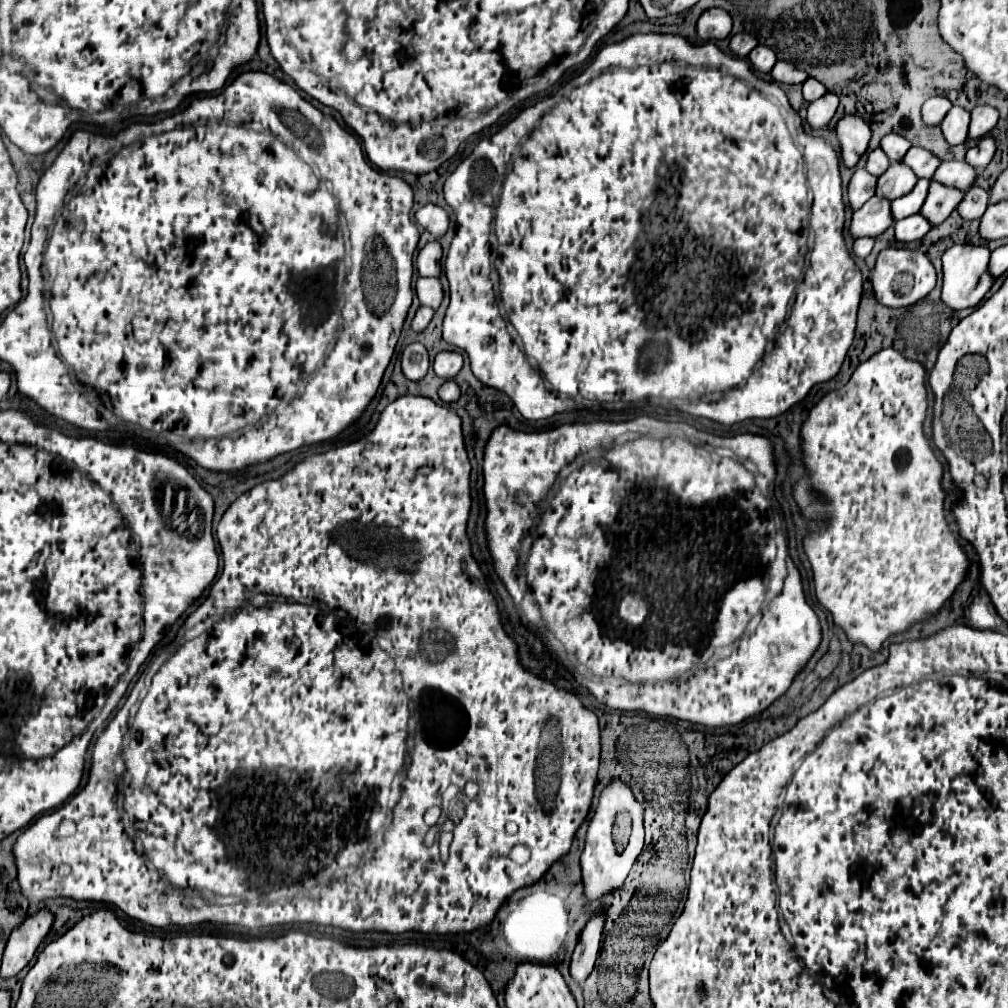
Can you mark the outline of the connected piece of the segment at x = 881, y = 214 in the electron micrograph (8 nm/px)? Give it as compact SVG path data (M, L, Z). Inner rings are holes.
M870 198L860 210L852 214L850 236L852 238L876 238L888 226L892 226L890 218L890 202L882 198Z

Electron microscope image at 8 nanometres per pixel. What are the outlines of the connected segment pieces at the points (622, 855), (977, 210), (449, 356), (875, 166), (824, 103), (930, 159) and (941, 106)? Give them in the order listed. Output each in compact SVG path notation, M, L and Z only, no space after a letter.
M612 780L604 788L600 802L594 810L586 834L586 848L580 856L586 902L600 902L606 896L612 896L624 884L642 848L644 848L642 806L634 800L630 788L622 780Z
M972 186L966 194L964 200L958 204L958 212L964 220L976 220L980 218L988 208L988 192L982 188Z
M440 352L440 354L436 354L432 366L434 366L434 372L436 372L440 378L450 380L450 378L454 378L454 376L462 370L464 358L462 358L462 354L458 354L458 352Z
M876 148L876 150L872 150L872 152L868 154L866 170L868 170L870 174L882 176L882 174L888 170L888 166L890 166L890 160L886 158L886 154L884 154L880 148Z
M824 94L822 98L810 102L808 114L806 114L806 122L810 124L812 130L824 128L824 126L828 126L832 116L836 114L836 108L838 108L838 96Z
M910 148L904 154L902 162L906 162L906 166L910 166L910 170L914 170L914 174L918 178L930 178L934 174L934 170L938 168L940 158L924 148Z
M930 98L922 106L922 122L926 126L938 126L950 108L952 104L946 98Z

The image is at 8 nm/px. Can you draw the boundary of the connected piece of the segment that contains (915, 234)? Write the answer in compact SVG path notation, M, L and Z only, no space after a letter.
M914 214L914 216L908 216L908 218L902 218L894 224L894 230L896 230L896 240L898 242L914 242L914 240L920 240L932 226L928 224L926 218L922 218L920 214Z

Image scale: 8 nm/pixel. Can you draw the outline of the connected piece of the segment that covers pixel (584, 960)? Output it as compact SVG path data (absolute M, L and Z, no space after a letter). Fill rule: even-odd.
M598 912L588 926L584 928L580 942L572 954L572 962L570 962L570 976L578 982L584 984L586 978L592 974L594 970L594 962L598 958L600 952L600 938L602 938L602 926L604 926L604 918Z

